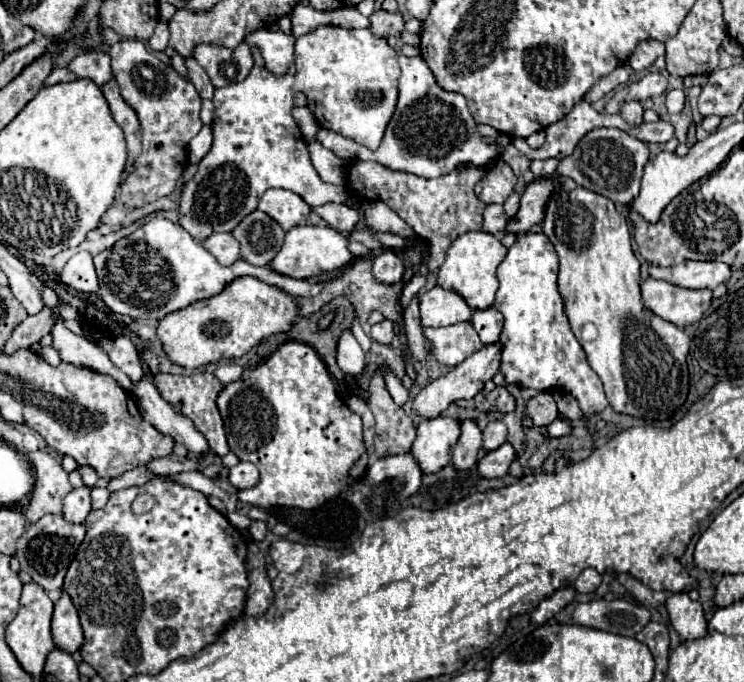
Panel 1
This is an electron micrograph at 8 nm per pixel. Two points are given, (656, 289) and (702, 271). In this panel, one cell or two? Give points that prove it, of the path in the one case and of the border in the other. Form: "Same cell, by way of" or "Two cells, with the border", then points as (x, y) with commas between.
Two cells, with the border (650, 277), (664, 280), (681, 288), (711, 289), (712, 291)

